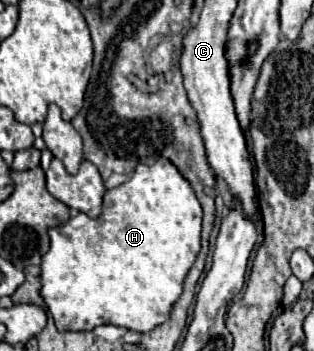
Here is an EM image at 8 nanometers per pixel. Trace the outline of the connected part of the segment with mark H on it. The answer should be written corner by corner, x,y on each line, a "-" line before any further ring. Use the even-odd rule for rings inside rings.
159,159
149,167
137,165
133,177
109,189
105,193
103,213
97,219
77,213
67,223
51,227
51,247
41,257
41,297
53,315
55,327
59,331
91,331
97,325
111,323
145,333
165,323
183,291
185,275
199,253
201,217
203,211
191,185
171,161

